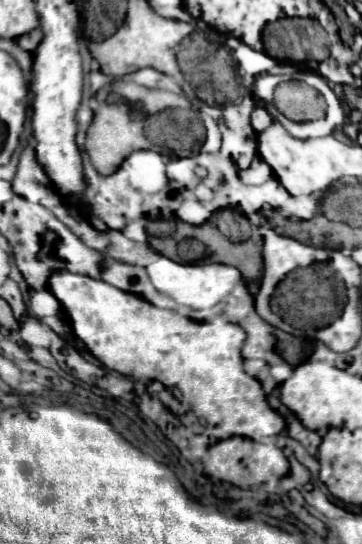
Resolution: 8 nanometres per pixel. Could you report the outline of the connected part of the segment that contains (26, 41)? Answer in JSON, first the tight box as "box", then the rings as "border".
{"box":[18,28,44,52],"border":[[[34,28],[32,32],[28,32],[28,34],[20,36],[20,38],[18,38],[18,44],[20,44],[24,50],[34,52],[34,50],[36,50],[36,46],[40,44],[40,38],[42,38],[42,36],[44,36],[44,34],[40,34],[40,28]]]}

